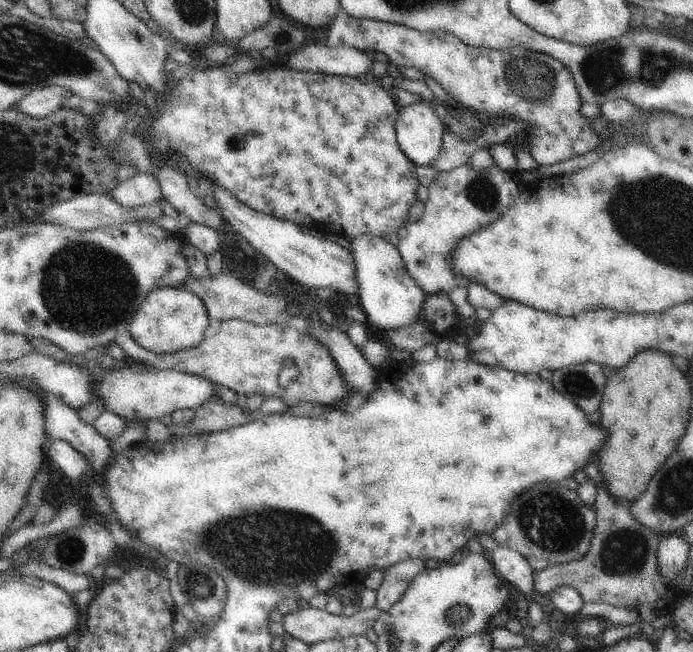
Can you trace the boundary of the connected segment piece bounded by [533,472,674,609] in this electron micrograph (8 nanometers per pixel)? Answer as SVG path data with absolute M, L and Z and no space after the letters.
M602 472L594 474L598 486L596 500L596 524L591 545L586 556L579 561L554 565L543 571L534 572L534 594L547 600L551 592L561 586L577 588L584 602L596 602L636 608L654 602L666 590L673 592L674 583L666 583L658 572L657 547L659 535L656 531L637 523L629 513L629 507L618 504L608 492Z

